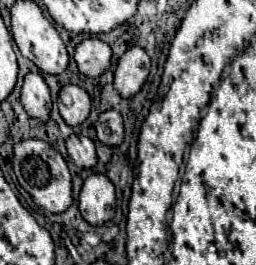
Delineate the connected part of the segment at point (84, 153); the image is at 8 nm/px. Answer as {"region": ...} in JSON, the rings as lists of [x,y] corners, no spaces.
{"region":[[[73,133],[69,135],[69,139],[65,141],[67,153],[71,157],[71,161],[79,167],[93,167],[97,163],[97,155],[95,155],[95,145],[89,137]]]}

